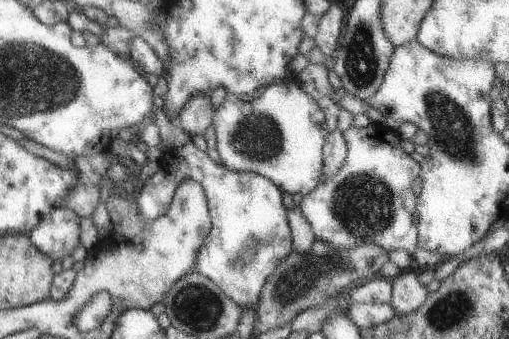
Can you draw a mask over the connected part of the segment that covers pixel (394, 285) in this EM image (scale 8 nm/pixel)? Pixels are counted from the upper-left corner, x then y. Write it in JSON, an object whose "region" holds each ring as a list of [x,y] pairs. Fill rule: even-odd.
{"region":[[[402,269],[391,280],[391,296],[388,301],[396,315],[416,311],[426,299],[426,286],[420,283],[418,274]]]}

